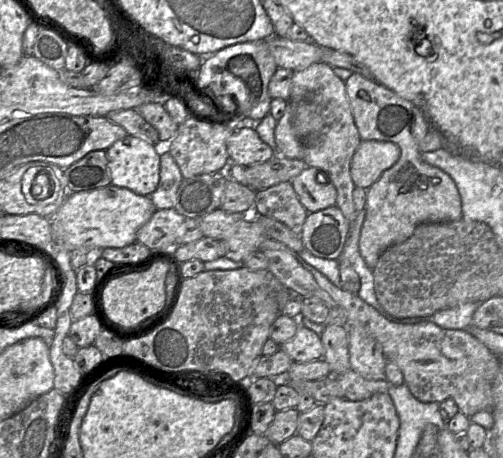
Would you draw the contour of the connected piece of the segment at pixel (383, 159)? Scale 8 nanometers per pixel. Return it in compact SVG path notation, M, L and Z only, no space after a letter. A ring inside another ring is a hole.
M361 140L350 166L354 185L368 190L385 170L396 163L399 156L400 148L393 142Z

